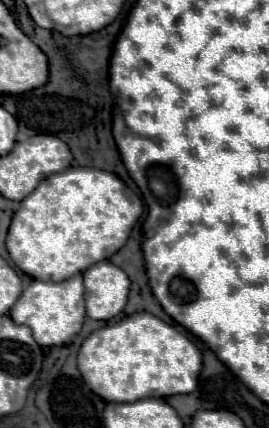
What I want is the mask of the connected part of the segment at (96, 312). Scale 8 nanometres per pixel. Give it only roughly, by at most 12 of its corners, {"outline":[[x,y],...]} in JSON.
{"outline":[[111,261],[83,273],[91,319],[119,315],[129,297],[127,273]]}

